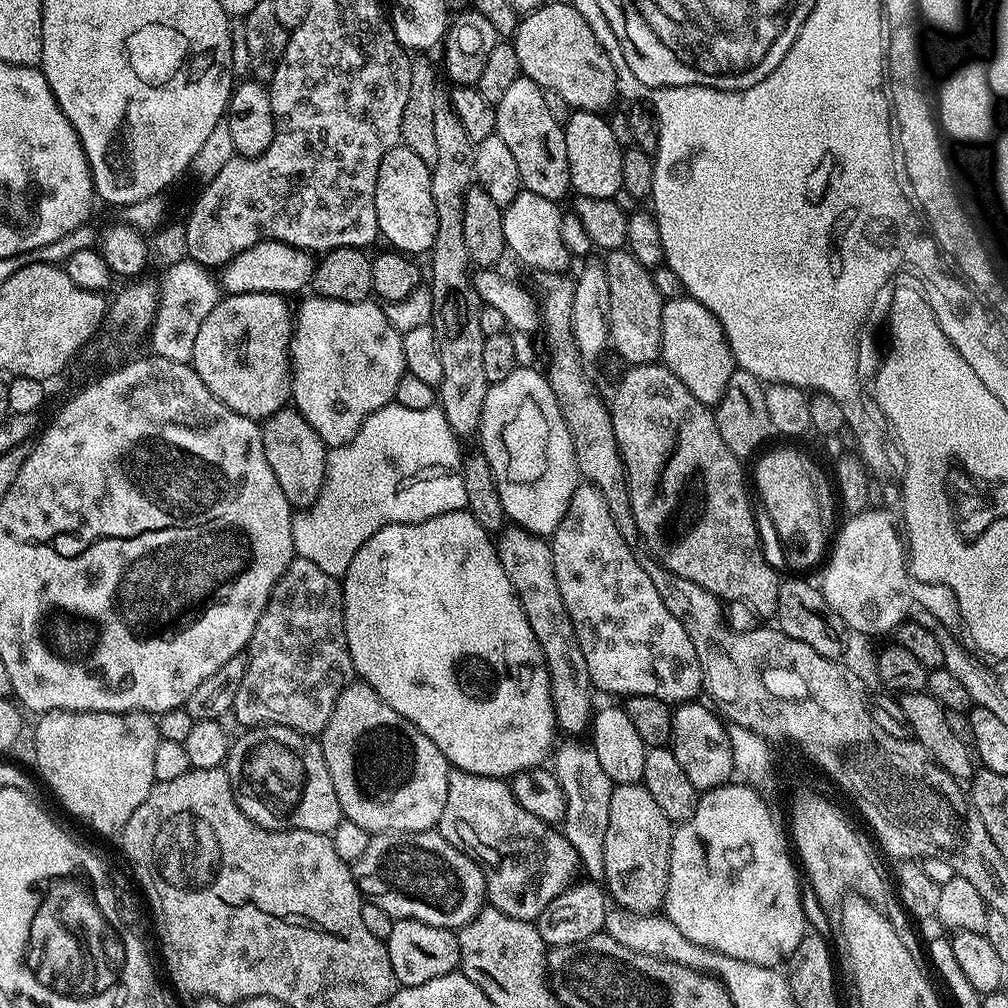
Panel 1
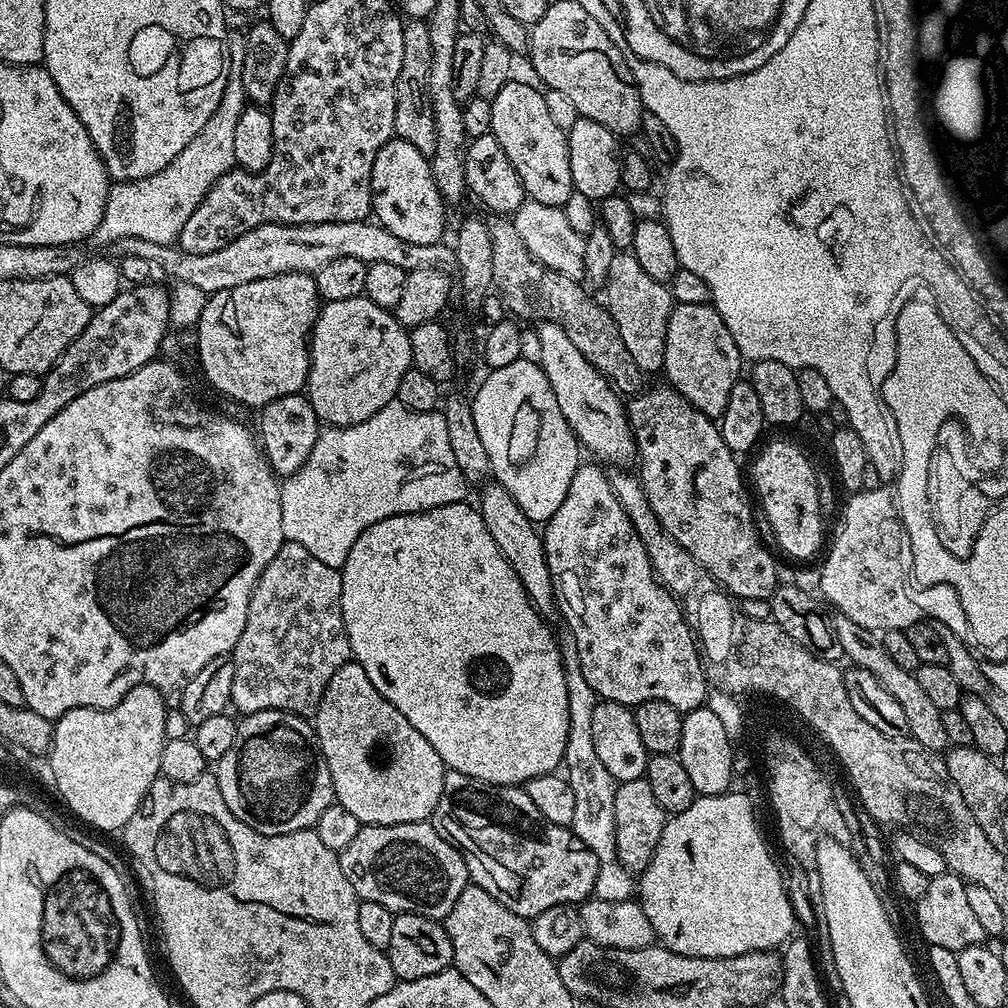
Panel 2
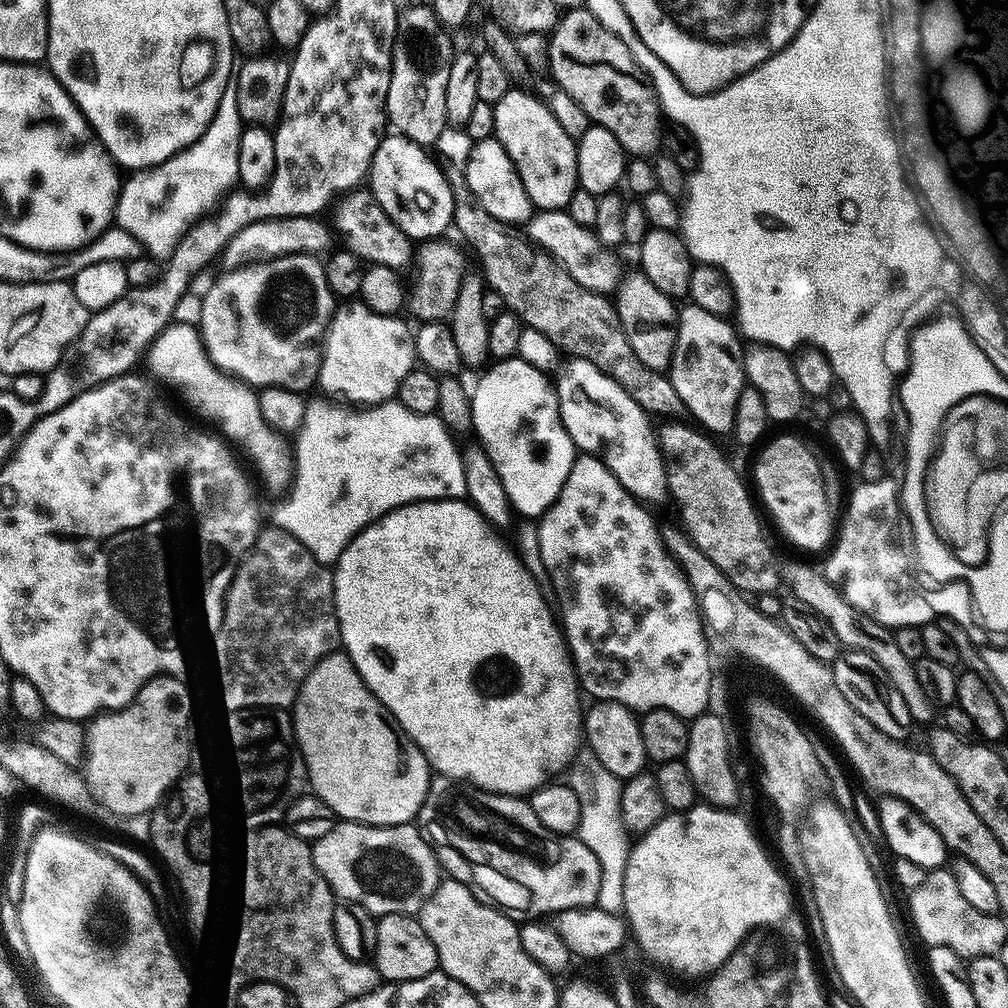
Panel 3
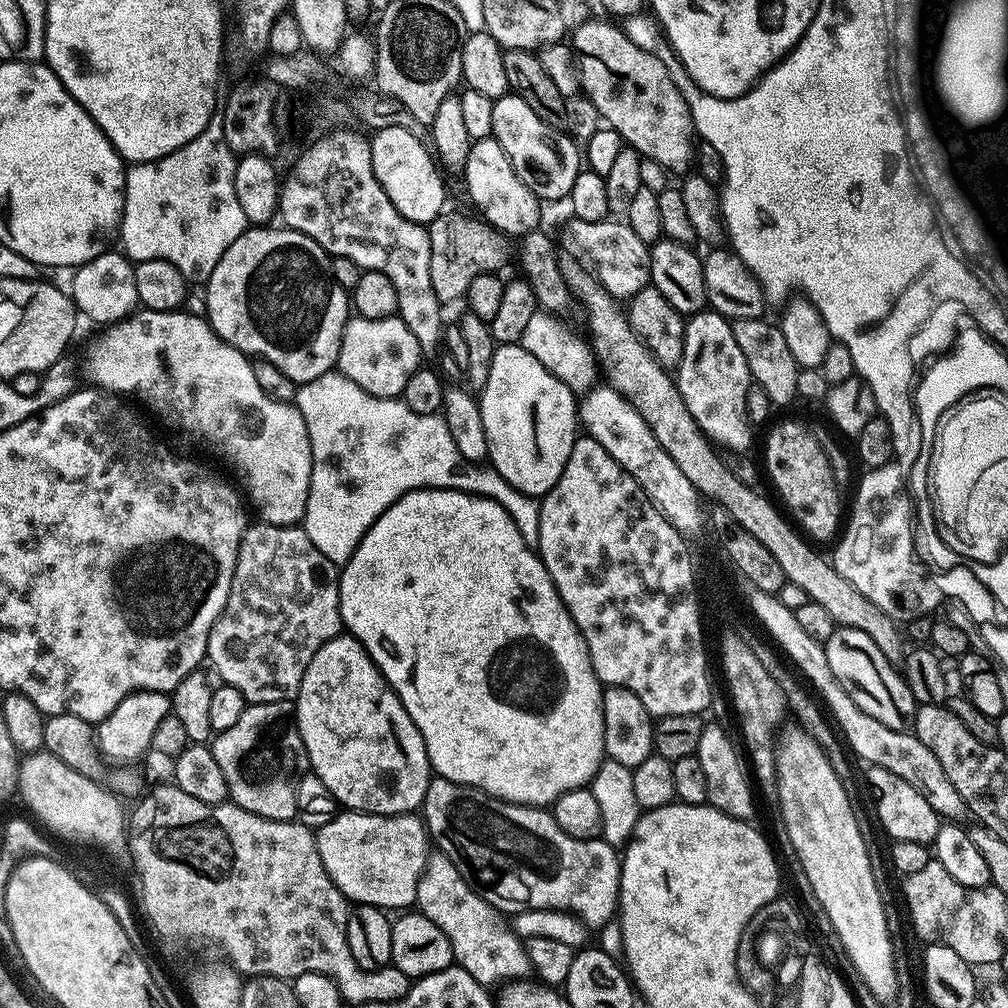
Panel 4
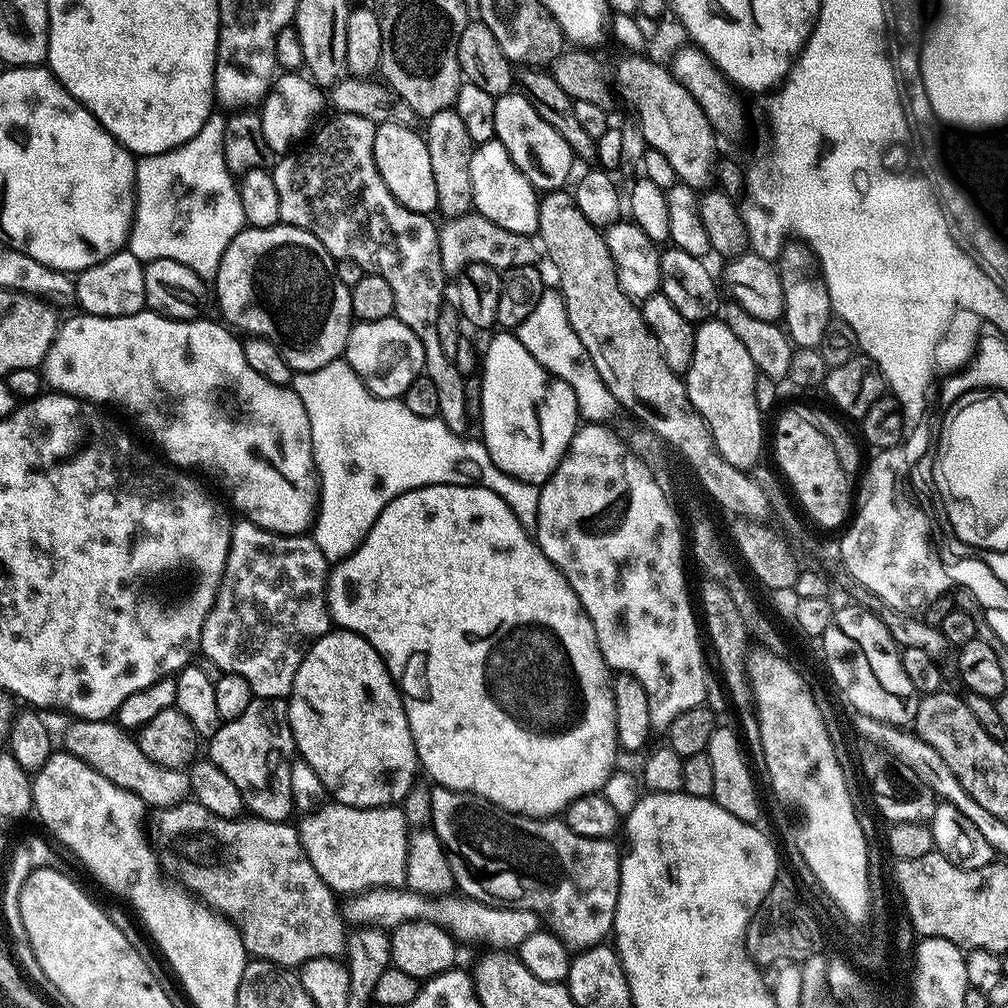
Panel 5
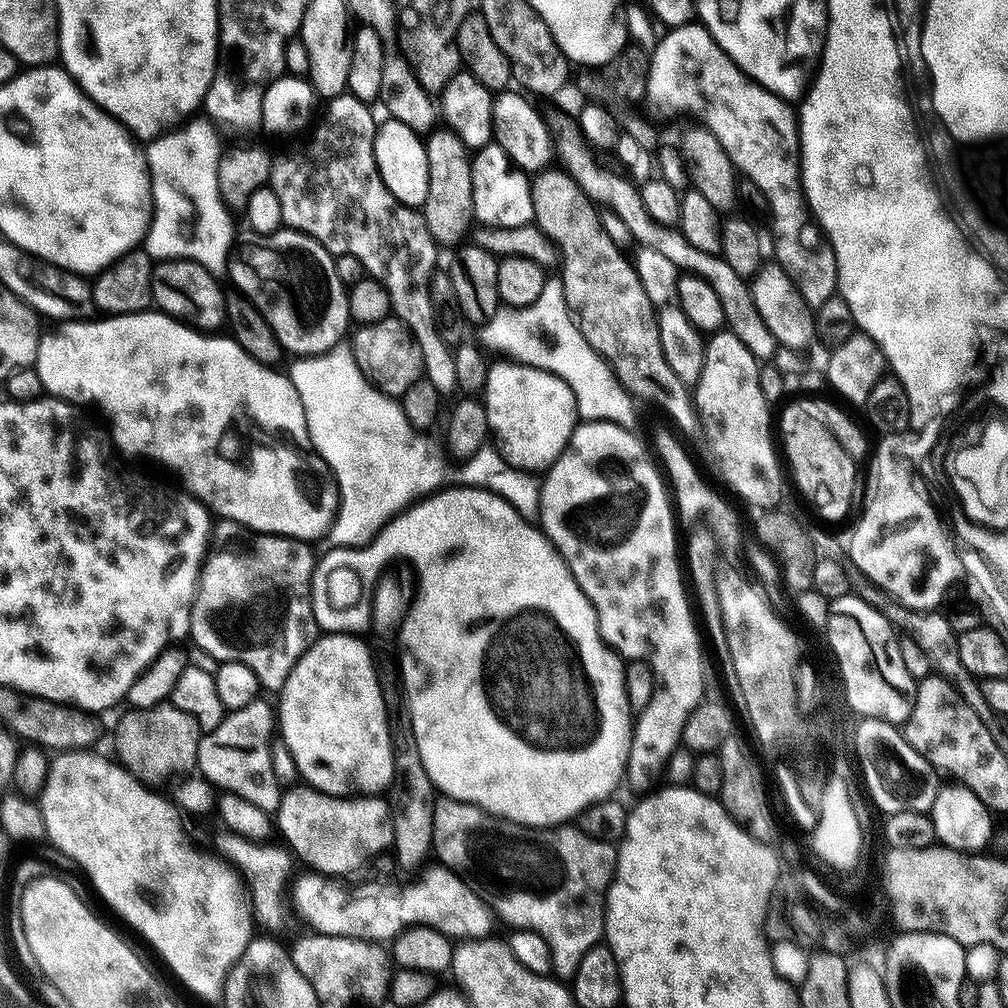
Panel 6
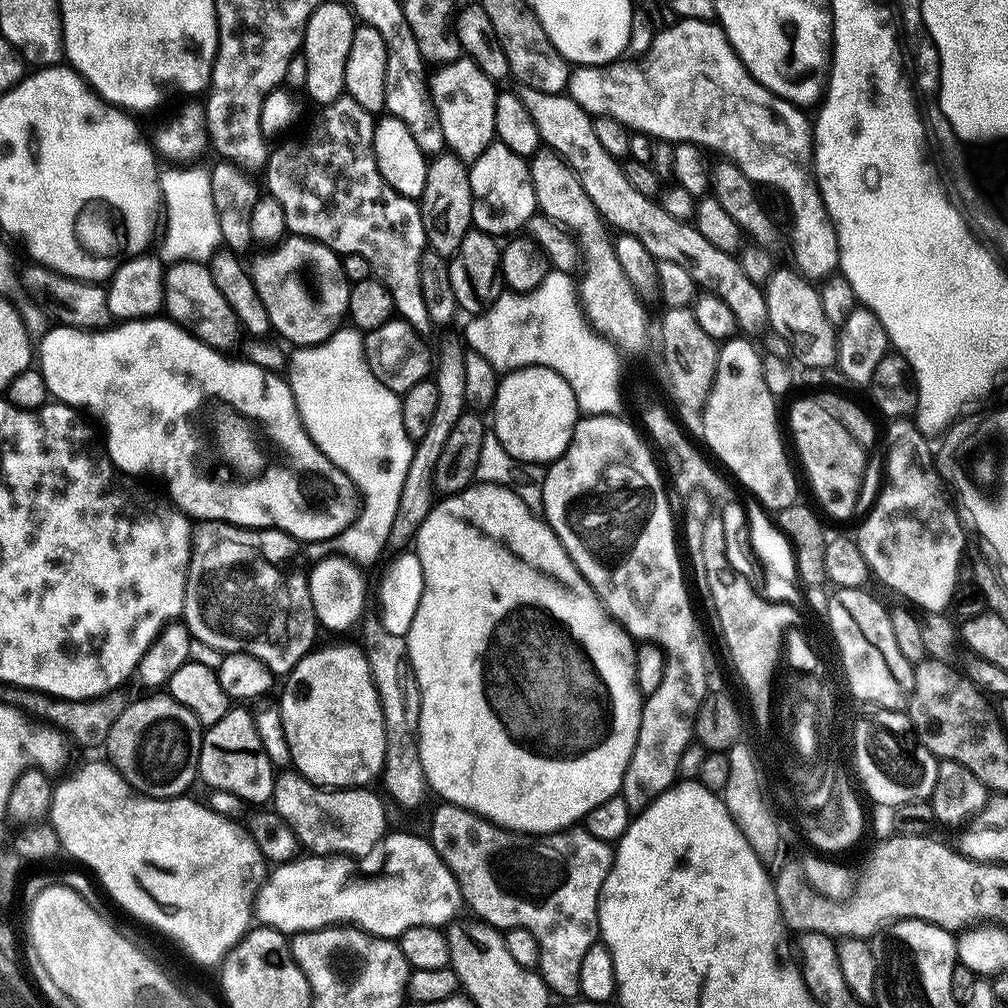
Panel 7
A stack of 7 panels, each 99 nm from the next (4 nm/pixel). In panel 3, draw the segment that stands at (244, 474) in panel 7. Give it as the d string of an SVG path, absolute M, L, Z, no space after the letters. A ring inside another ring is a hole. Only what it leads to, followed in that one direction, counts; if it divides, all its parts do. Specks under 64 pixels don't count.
M179 322L169 324L149 344L147 360L148 368L153 372L151 375L157 381L165 380L170 387L177 388L181 398L202 419L220 427L219 435L225 441L231 442L237 449L240 447L252 459L253 466L260 471L260 476L270 491L287 493L293 487L294 448L289 437L280 429L272 427L272 423L262 414L259 395L249 385L219 368L209 358L204 341L193 325L191 328L190 325Z

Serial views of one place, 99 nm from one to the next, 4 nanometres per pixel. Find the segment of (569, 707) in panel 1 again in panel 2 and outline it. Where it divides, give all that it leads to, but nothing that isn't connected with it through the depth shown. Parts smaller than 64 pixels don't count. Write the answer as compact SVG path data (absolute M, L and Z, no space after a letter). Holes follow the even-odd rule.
M488 482L479 489L479 492L478 511L482 522L486 522L486 530L490 530L490 538L494 538L506 562L510 562L514 574L518 574L536 611L545 618L552 618L552 615L555 617L558 612L558 601L550 570L546 566L544 541L537 525L520 509L518 502L514 502L512 495L502 485Z

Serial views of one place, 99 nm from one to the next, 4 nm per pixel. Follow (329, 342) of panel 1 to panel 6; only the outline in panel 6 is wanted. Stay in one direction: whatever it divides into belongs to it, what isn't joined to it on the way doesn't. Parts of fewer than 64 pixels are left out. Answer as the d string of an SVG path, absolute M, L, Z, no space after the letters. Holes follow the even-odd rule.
M389 318L382 322L357 327L355 331L351 333L352 340L350 336L350 347L354 358L365 376L381 392L399 398L406 390L410 390L410 386L414 386L414 382L418 382L424 376L422 350L413 338L411 330L402 321Z

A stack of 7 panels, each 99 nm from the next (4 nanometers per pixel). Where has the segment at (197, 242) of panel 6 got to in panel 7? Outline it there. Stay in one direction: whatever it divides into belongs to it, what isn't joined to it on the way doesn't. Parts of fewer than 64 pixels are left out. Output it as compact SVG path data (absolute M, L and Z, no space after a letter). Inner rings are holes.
M170 166L160 174L160 199L162 201L162 236L164 245L158 249L161 261L177 260L211 261L221 251L222 241L218 228L218 214L214 210L214 194L210 194L210 171L194 166Z

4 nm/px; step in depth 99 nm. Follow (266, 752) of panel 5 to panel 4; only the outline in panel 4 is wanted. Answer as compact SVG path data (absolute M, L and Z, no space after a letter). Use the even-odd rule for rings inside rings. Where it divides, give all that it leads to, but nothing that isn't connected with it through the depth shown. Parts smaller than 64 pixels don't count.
M293 701L248 704L242 710L238 722L230 726L230 730L222 730L213 735L210 747L226 780L231 803L268 820L292 820L297 815L296 782L302 772L304 743L296 725ZM246 748L248 790L240 784L240 762L236 762Z

